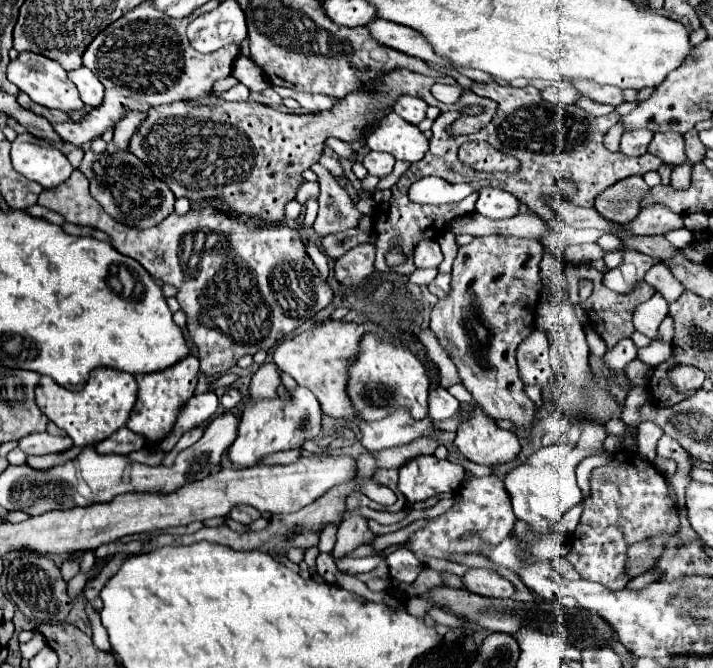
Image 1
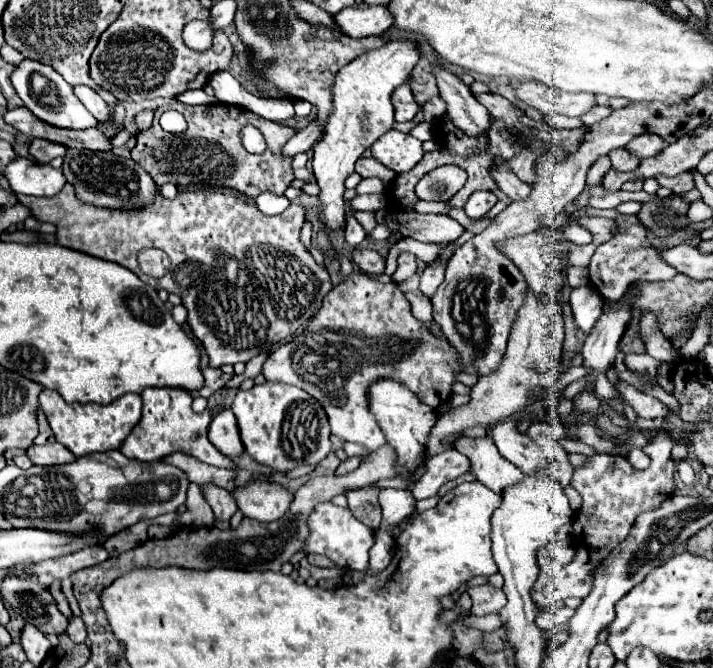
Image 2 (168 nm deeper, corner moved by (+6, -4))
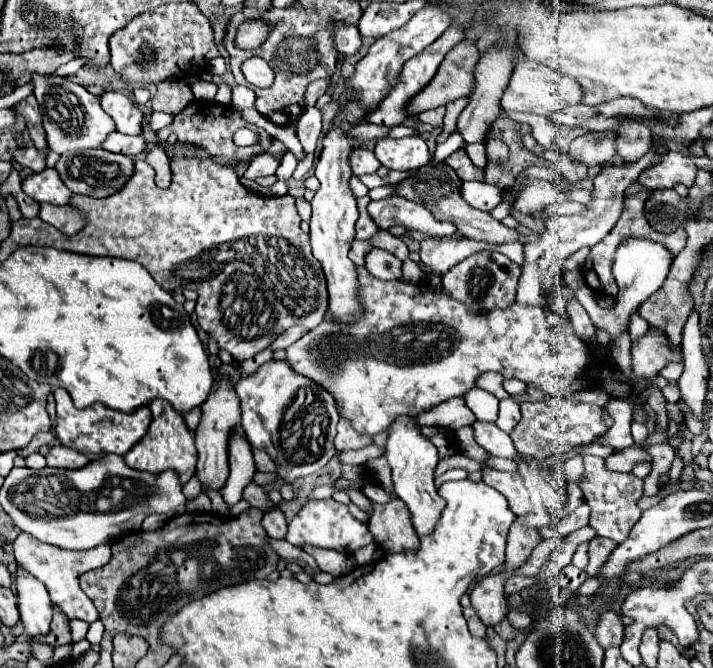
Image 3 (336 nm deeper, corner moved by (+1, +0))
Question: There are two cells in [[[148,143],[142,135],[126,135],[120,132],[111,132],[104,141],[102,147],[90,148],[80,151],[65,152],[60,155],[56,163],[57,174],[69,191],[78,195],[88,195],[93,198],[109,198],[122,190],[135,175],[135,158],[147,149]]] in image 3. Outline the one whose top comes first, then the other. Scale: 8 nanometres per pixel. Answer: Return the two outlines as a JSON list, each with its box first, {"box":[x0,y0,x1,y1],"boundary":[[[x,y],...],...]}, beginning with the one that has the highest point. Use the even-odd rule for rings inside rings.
[{"box":[102,131,148,158],"boundary":[[[117,131],[111,132],[102,141],[103,149],[133,158],[144,152],[148,146],[142,135],[126,135]]]},{"box":[56,147,135,199],"boundary":[[[103,147],[70,151],[60,155],[56,170],[62,182],[74,194],[98,199],[109,198],[122,190],[128,183],[128,179],[135,175],[135,158],[105,150]]]}]

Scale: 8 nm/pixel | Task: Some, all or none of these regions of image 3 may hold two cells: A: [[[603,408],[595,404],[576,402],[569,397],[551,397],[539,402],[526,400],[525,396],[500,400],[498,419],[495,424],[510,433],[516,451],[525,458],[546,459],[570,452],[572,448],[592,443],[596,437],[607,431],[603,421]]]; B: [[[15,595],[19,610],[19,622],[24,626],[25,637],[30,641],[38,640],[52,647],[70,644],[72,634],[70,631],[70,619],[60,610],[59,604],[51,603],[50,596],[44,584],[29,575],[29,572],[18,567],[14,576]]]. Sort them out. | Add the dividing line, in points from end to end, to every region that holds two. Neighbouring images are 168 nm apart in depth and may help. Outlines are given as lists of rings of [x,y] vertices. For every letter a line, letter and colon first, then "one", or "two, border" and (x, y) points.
A: two, border (525, 400), (519, 405), (521, 418), (511, 432)
B: two, border (51, 603), (52, 619), (50, 630), (45, 637), (37, 639)

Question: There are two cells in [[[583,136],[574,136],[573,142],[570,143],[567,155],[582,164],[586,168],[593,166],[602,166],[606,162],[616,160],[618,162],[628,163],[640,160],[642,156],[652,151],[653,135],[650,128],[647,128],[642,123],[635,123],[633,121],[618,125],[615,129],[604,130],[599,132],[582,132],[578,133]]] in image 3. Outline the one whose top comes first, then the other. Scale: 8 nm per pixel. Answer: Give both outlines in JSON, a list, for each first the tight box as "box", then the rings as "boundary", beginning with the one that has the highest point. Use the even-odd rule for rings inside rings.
[{"box":[615,121,654,163],"boundary":[[[633,121],[624,123],[615,127],[615,131],[618,134],[618,139],[616,139],[616,161],[623,163],[635,162],[635,160],[640,160],[642,156],[652,151],[654,136],[650,128],[647,128],[642,123],[639,124]]]},{"box":[567,129,618,169],"boundary":[[[615,129],[578,134],[583,136],[576,134],[573,142],[569,145],[570,150],[567,152],[574,162],[578,162],[588,169],[593,166],[602,166],[606,162],[614,162],[616,139],[618,139]]]}]

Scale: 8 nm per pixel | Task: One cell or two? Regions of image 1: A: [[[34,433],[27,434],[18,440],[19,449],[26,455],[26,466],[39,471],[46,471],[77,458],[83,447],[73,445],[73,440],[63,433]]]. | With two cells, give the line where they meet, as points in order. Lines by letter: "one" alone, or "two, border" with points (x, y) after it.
A: two, border (73, 445), (63, 451), (28, 455)

